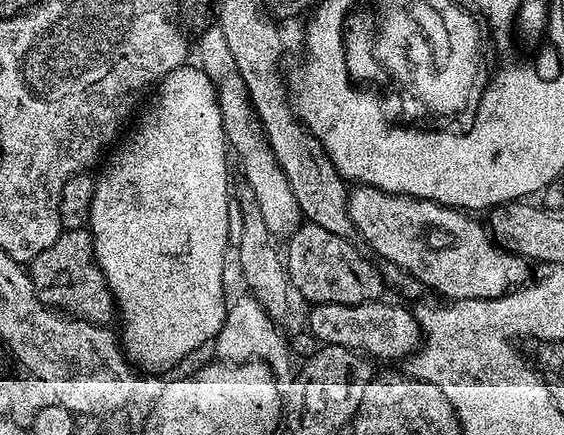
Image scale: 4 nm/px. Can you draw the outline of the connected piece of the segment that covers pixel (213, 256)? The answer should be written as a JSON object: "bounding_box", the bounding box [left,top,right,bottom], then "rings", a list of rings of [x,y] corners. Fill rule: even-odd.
{"bounding_box":[87,65,230,371],"rings":[[[185,65],[174,69],[165,79],[161,79],[154,88],[156,96],[152,104],[139,112],[140,120],[131,124],[132,132],[115,144],[114,150],[107,156],[108,164],[101,175],[95,176],[96,188],[90,205],[90,217],[87,226],[92,233],[92,248],[96,254],[96,264],[102,269],[112,297],[116,301],[118,312],[118,338],[125,355],[137,368],[144,371],[168,371],[176,367],[187,355],[192,355],[203,343],[211,344],[219,335],[224,324],[224,254],[229,254],[230,238],[228,226],[230,218],[227,212],[230,194],[228,194],[228,153],[230,144],[224,134],[224,118],[220,112],[220,100],[216,95],[216,87],[212,78],[199,65]]]}

